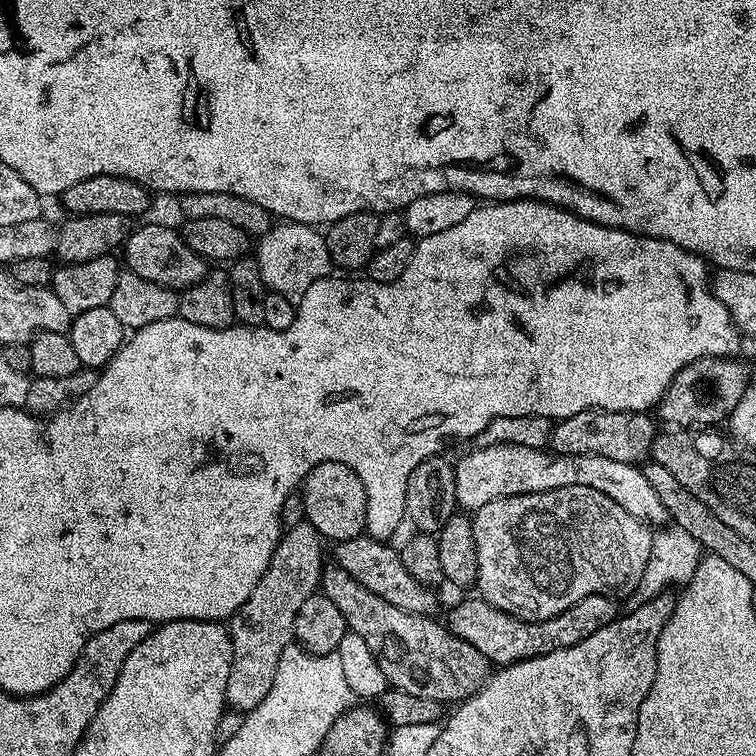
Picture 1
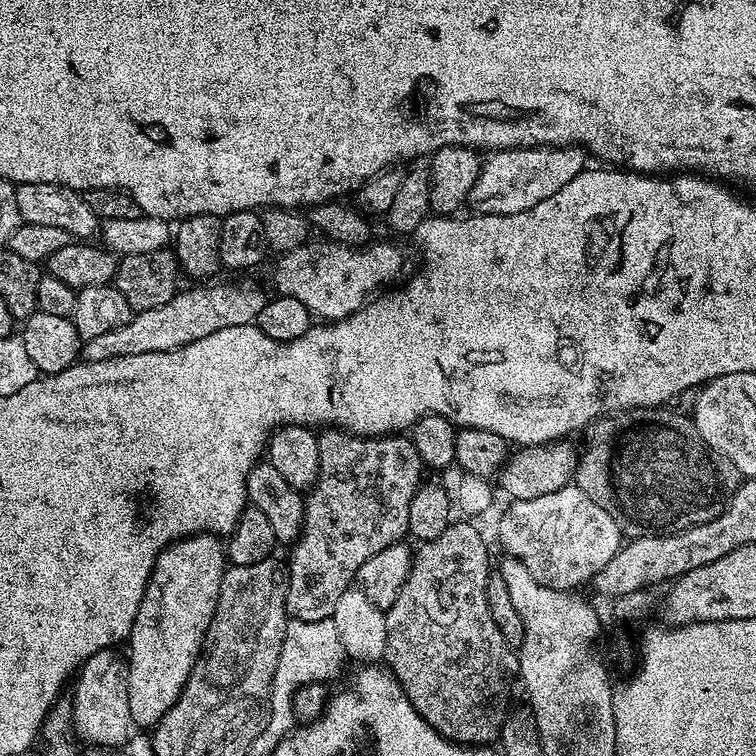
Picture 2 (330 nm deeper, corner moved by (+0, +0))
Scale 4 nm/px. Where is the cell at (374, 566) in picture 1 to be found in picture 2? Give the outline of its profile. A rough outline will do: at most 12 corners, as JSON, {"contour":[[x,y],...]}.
{"contour":[[421,543],[383,663],[456,744],[492,746],[520,661],[490,618],[488,544]]}

